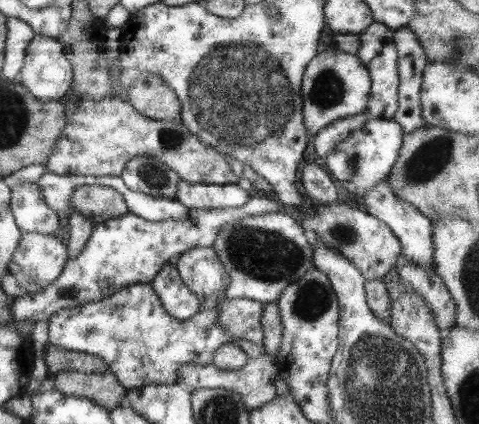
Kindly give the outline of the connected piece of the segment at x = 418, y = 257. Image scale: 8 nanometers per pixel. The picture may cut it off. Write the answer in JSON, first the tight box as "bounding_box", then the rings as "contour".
{"bounding_box":[363,179,434,271],"contour":[[[384,179],[381,183],[371,188],[363,197],[367,213],[382,221],[391,232],[401,242],[402,261],[409,264],[421,266],[423,270],[434,271],[433,265],[433,223],[428,217],[425,217],[418,208],[413,207],[410,203],[399,199],[393,195],[388,180]]]}

